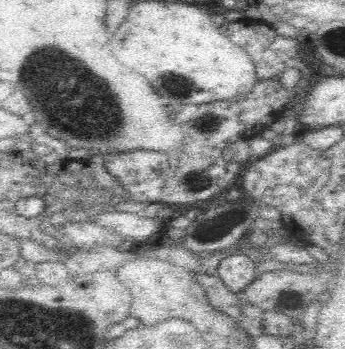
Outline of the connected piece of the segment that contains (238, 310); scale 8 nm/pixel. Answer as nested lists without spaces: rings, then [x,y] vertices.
[[[204,272],[195,273],[204,289],[209,303],[234,321],[241,323],[242,307],[237,295],[230,292],[218,275],[208,275]]]

